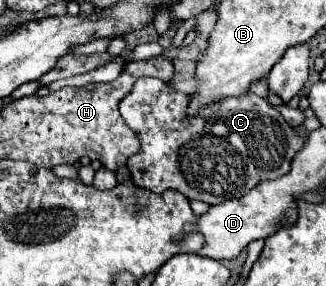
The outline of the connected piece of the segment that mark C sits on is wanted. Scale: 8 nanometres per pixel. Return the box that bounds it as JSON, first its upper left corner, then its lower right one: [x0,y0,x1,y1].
[119,76,303,204]

